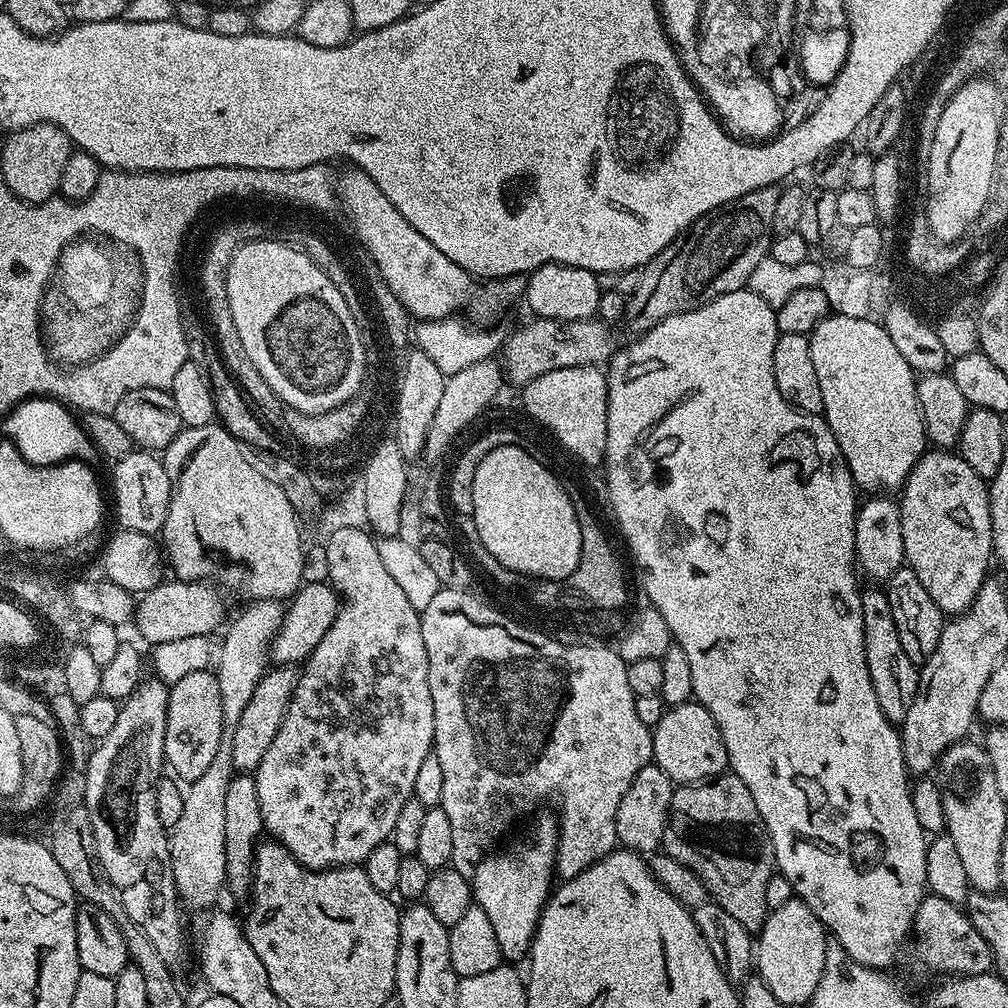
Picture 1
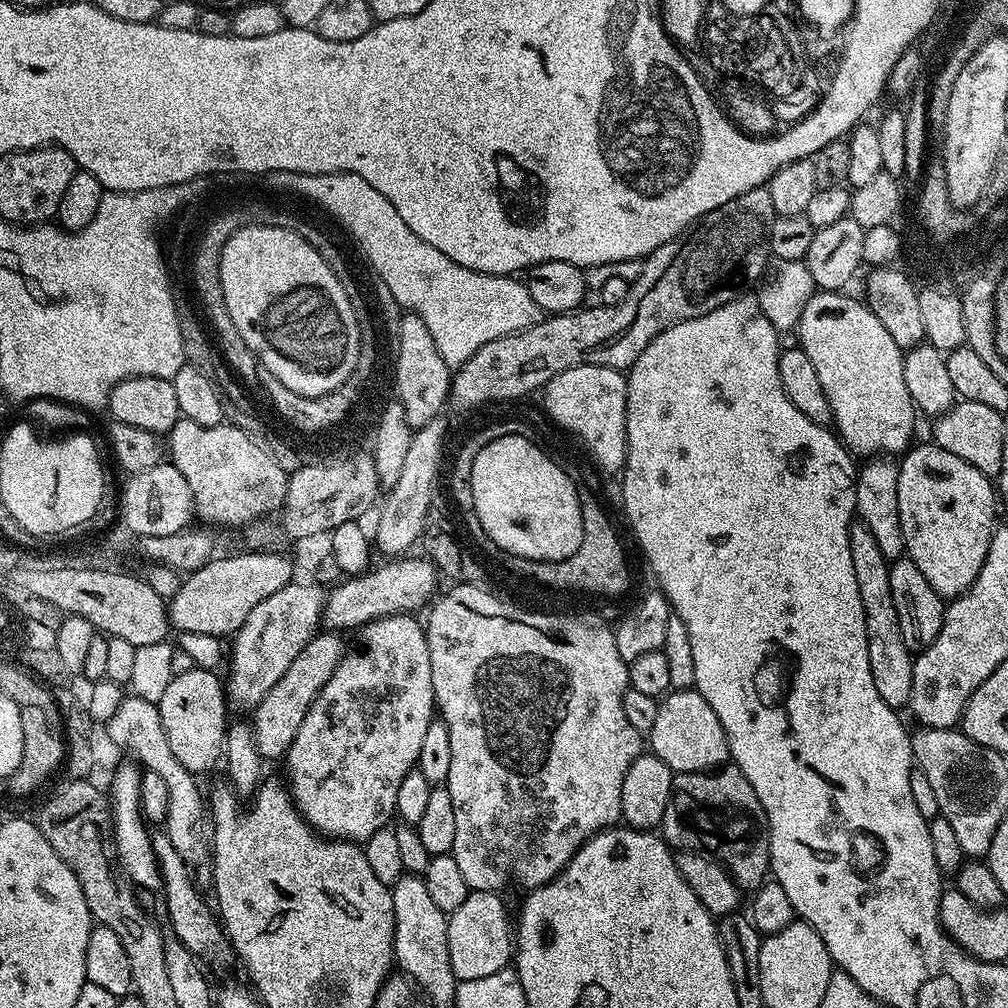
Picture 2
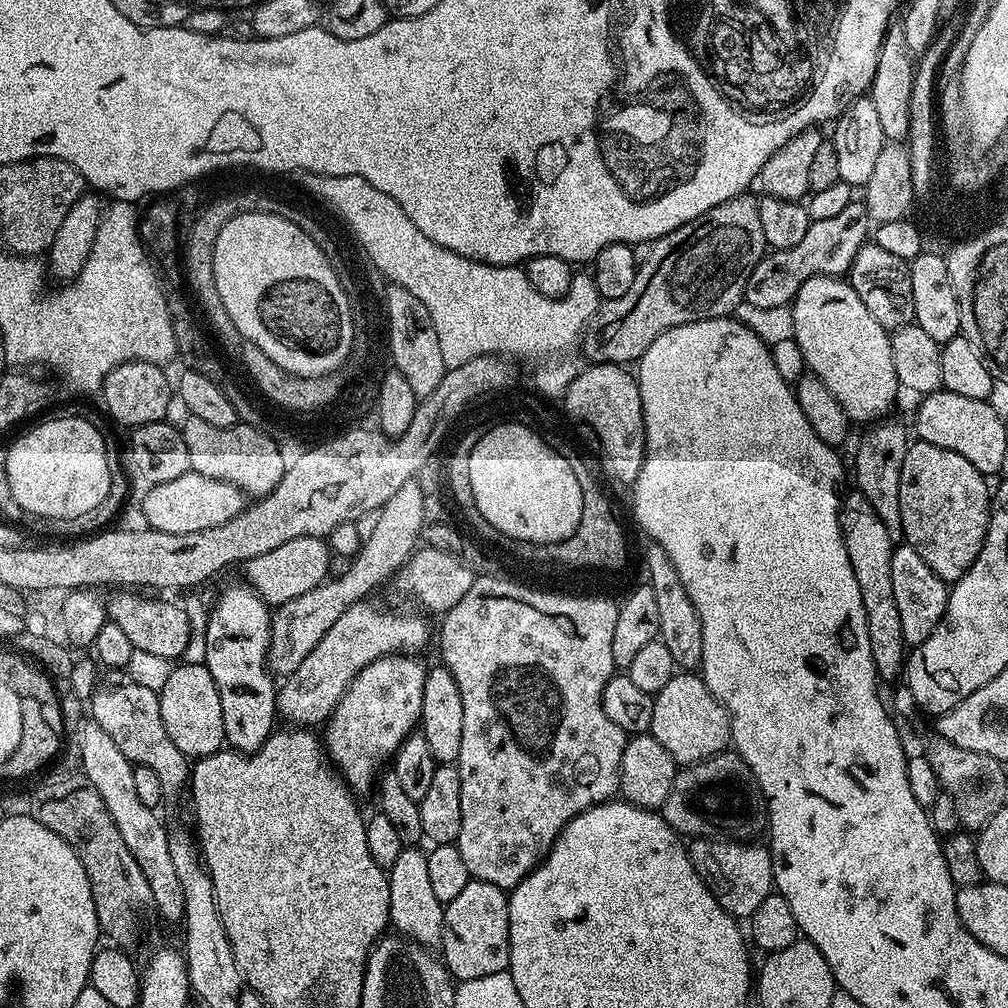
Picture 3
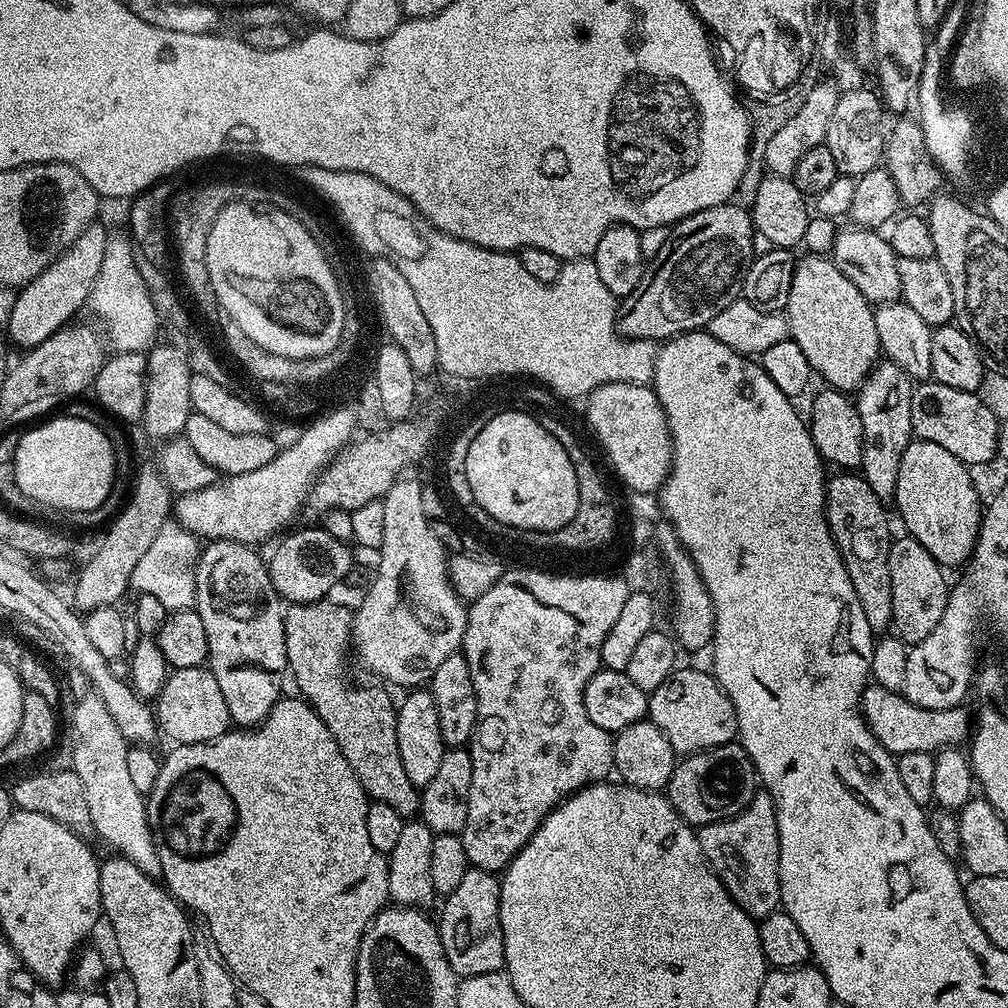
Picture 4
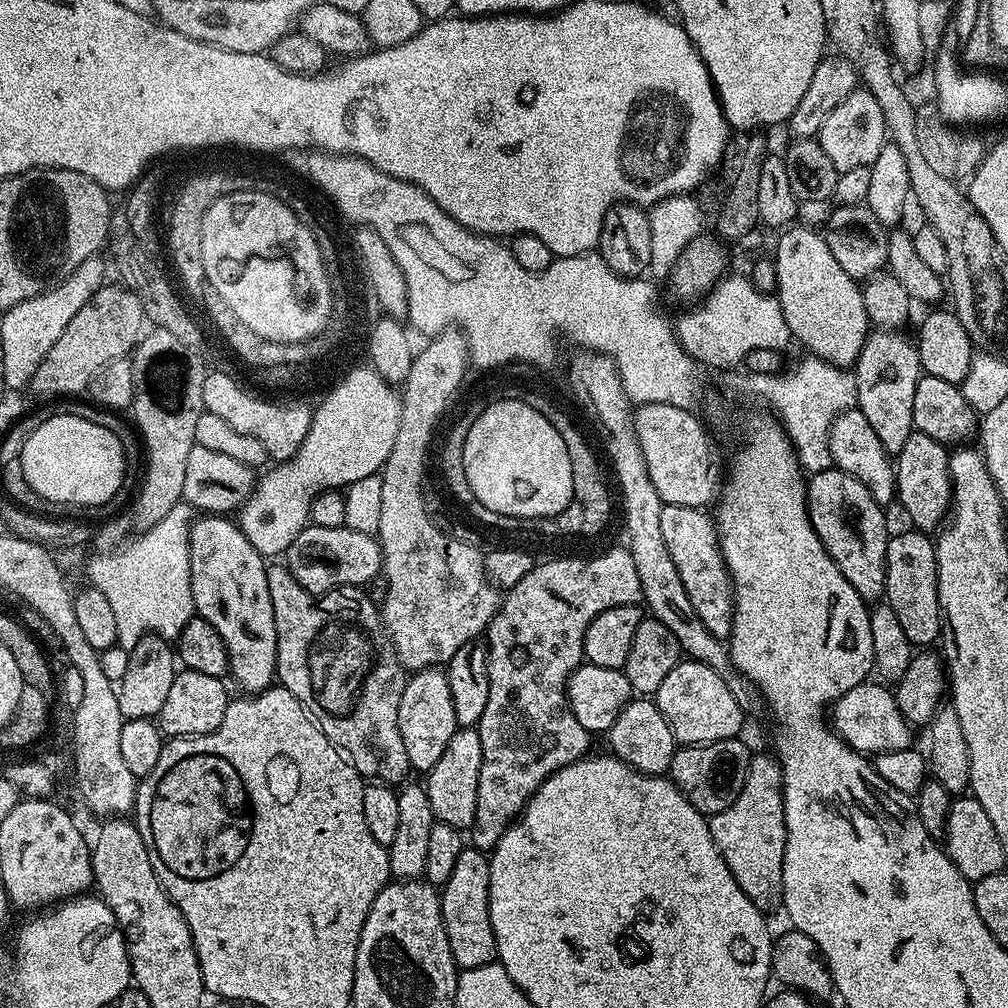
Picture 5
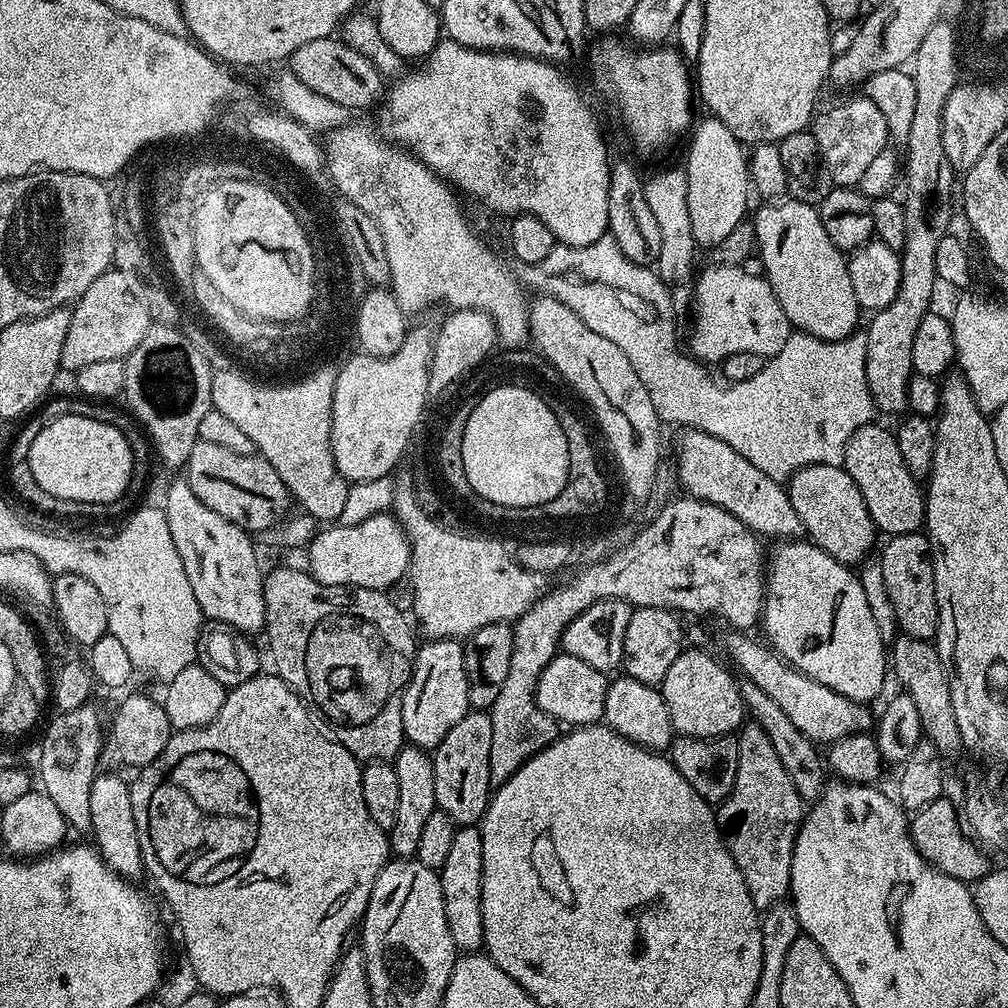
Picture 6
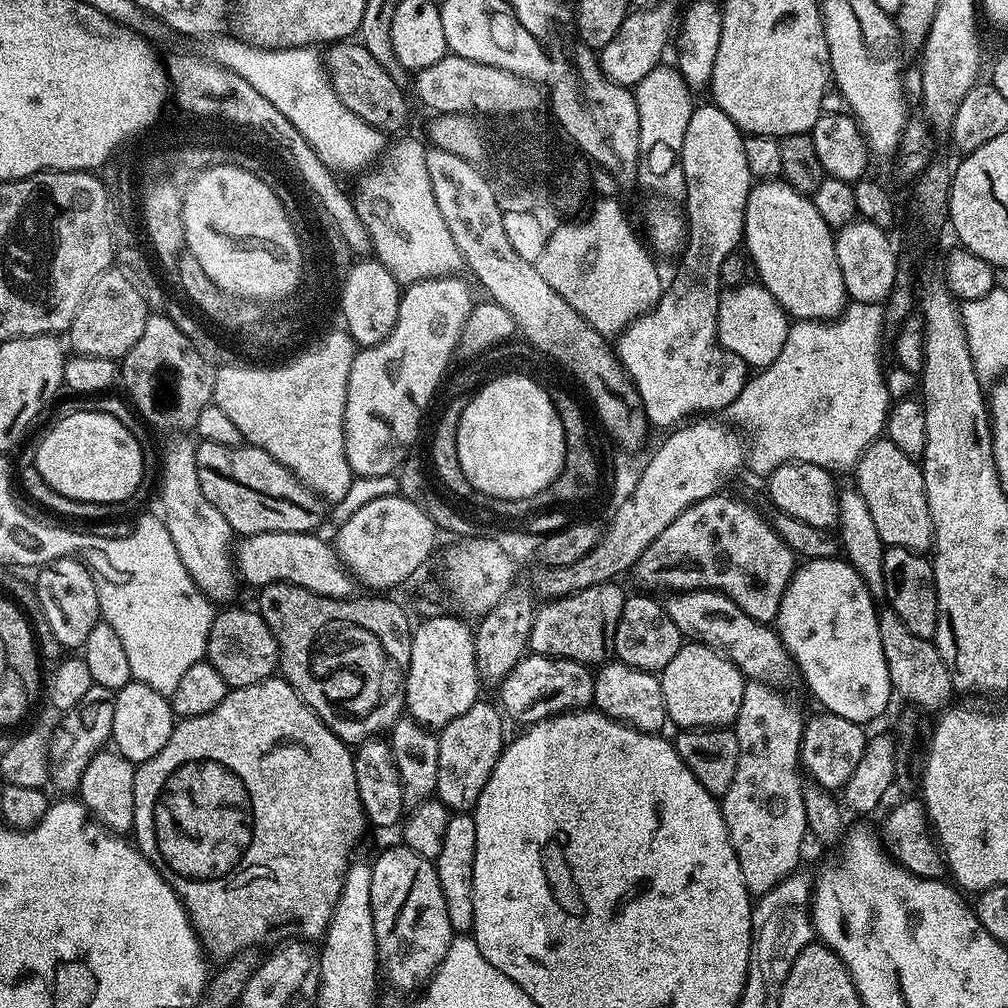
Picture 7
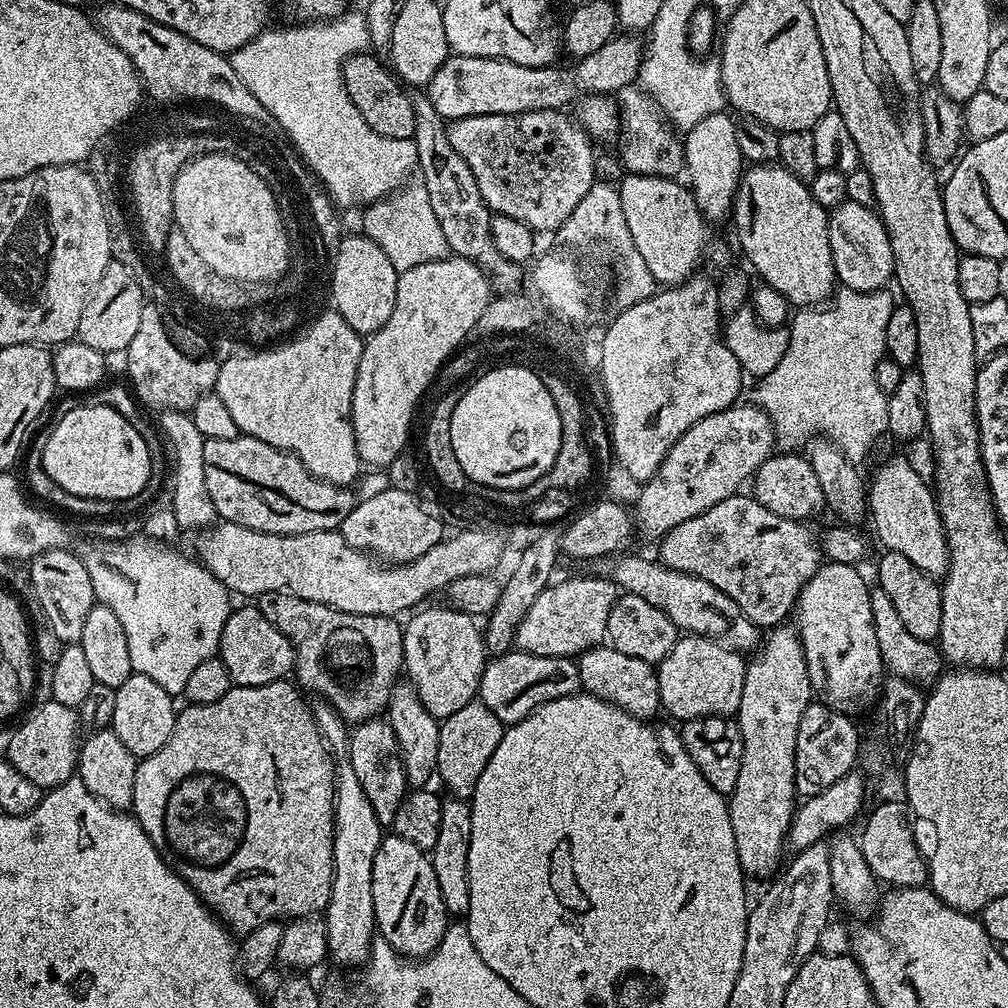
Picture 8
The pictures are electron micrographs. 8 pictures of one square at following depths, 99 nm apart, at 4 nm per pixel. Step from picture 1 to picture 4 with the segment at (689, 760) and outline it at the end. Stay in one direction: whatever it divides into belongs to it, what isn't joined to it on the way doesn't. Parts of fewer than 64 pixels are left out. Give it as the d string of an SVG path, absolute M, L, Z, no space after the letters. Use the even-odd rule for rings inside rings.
M677 667L676 671L650 693L648 715L654 726L666 734L670 746L677 754L704 752L708 748L717 748L731 744L737 739L736 715L730 698L722 690L711 671L700 668Z

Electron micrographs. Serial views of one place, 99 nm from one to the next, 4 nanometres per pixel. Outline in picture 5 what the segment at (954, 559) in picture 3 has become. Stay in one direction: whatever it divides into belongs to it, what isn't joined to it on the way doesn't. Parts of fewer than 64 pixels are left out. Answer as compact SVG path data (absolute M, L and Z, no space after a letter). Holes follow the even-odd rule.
M915 430L910 434L910 438L906 438L906 446L902 446L902 450L895 453L898 504L904 507L905 514L916 523L913 525L917 529L939 529L949 515L952 506L949 455L949 449L945 445Z

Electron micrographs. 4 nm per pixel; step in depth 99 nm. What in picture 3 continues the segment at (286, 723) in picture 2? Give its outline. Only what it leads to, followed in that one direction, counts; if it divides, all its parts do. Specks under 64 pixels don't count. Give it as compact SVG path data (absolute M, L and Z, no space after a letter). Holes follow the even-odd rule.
M362 599L351 604L322 634L322 642L302 658L294 671L289 672L276 694L276 715L292 726L323 725L350 686L350 682L370 662L393 654L420 654L428 644L428 624L425 617L404 612L387 612L376 604Z

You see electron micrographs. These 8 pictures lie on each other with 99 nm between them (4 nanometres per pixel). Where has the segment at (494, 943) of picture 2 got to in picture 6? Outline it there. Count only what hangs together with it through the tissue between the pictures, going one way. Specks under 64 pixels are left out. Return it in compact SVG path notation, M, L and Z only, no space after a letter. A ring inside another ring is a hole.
M460 826L457 827L454 834L454 843L450 846L449 854L446 862L439 868L440 881L442 882L442 902L446 910L446 926L450 926L450 938L454 938L454 946L464 954L476 954L484 948L484 927L482 926L482 834L479 827L476 826Z

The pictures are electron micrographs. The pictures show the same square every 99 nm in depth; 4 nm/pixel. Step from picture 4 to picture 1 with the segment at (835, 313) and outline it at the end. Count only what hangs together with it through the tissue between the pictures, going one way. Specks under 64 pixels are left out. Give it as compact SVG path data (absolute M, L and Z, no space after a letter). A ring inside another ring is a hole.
M829 314L813 329L808 336L808 341L810 342L810 359L814 361L814 370L818 374L818 386L822 386L822 402L824 403L822 419L826 421L828 429L831 430L838 442L838 446L842 450L842 458L846 458L852 481L855 482L857 489L864 494L892 494L892 491L895 493L897 490L903 489L910 470L914 470L914 466L926 451L924 419L916 397L917 373L913 372L912 367L906 362L906 358L902 358L902 354L898 354L898 346L894 346L894 342L890 342L890 334L886 334L883 323Z

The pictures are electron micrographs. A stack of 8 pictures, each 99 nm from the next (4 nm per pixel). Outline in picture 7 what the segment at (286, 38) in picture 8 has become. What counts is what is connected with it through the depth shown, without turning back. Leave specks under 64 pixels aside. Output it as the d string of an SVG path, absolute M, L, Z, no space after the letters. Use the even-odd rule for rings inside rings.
M227 35L220 36L218 42L222 46L222 54L230 58L232 64L236 64L234 74L246 78L246 82L250 82L250 86L254 86L262 98L274 102L274 106L286 114L298 134L306 138L314 154L322 158L326 167L343 174L362 160L372 162L377 159L378 153L386 146L385 133L374 125L357 119L339 101L315 47L255 48L233 35Z

